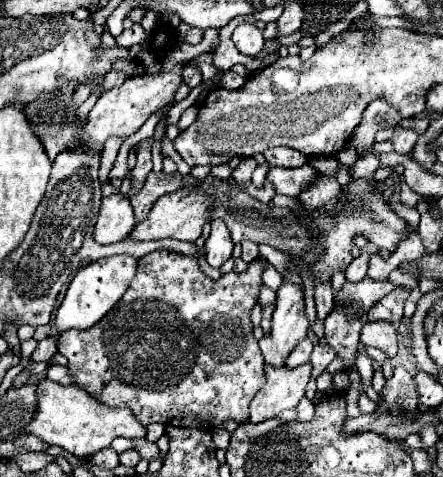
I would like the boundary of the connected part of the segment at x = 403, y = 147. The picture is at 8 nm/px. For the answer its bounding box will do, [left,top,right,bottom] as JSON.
[392,127,418,155]

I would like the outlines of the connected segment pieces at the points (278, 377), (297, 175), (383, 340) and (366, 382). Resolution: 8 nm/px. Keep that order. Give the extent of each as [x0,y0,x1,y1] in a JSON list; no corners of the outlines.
[[250,363,312,423],[266,163,320,197],[360,321,398,359],[356,353,374,392]]

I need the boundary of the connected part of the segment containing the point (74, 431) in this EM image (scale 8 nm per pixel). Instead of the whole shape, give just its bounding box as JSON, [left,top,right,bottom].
[26,379,146,457]

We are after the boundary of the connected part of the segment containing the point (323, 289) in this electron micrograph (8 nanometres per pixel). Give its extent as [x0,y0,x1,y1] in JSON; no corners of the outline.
[316,281,334,319]

